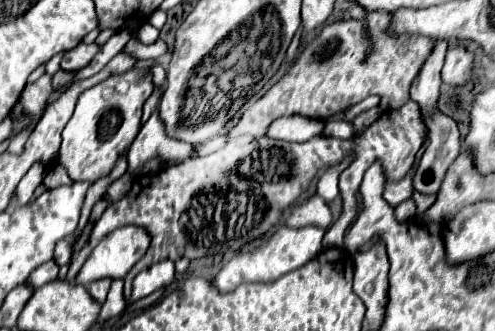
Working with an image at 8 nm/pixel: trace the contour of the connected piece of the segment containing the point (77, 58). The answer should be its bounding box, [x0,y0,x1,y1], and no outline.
[61,44,99,72]

